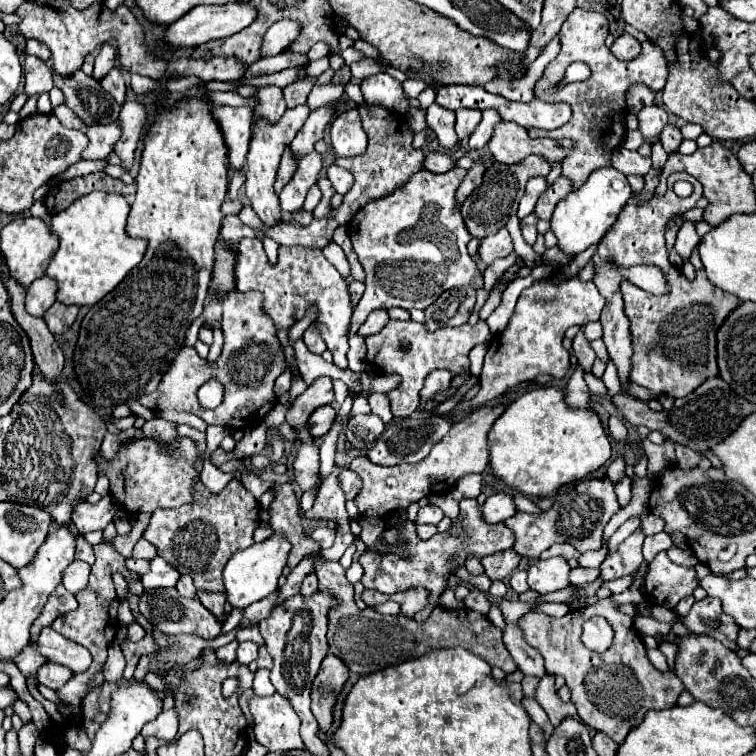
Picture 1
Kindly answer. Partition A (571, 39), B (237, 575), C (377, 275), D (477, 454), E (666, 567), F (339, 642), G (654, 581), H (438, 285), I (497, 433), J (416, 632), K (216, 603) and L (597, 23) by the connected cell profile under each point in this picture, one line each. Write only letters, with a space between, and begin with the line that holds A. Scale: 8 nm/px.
A L
B
C H
D
E G
F J
I
K

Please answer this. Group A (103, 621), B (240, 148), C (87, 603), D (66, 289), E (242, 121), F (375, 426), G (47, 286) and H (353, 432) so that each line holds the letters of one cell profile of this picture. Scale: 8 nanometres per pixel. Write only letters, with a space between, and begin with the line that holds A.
A C
B E
D
F H
G

